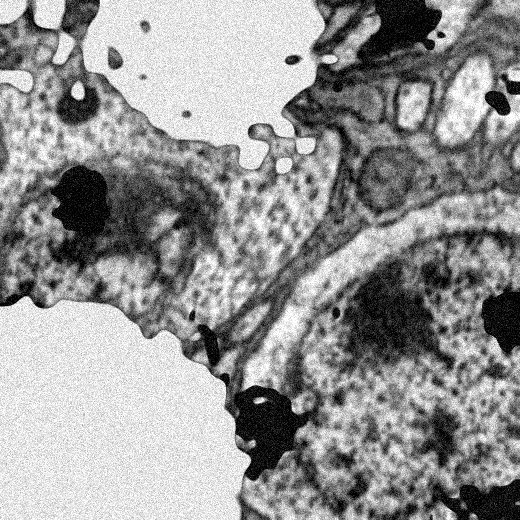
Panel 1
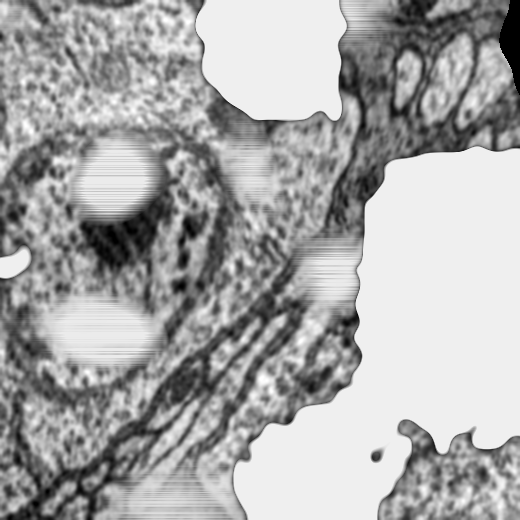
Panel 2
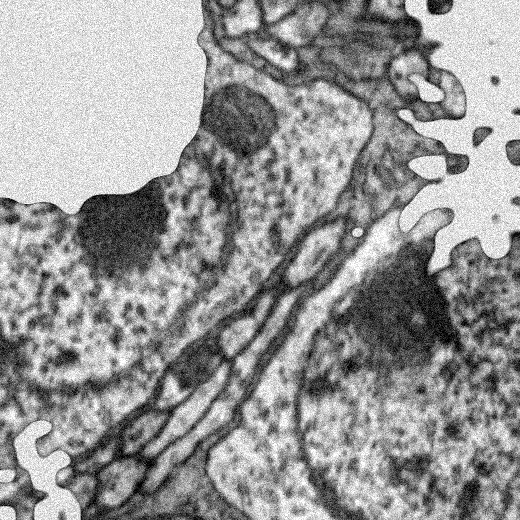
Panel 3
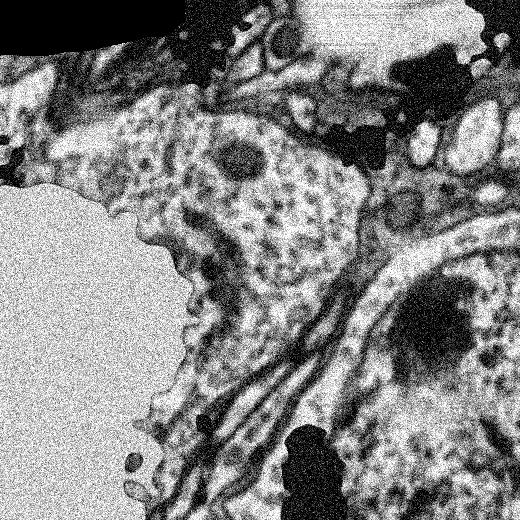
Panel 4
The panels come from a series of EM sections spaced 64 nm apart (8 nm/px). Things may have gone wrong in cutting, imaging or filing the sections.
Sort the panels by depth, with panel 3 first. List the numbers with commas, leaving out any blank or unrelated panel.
3, 2, 4, 1

